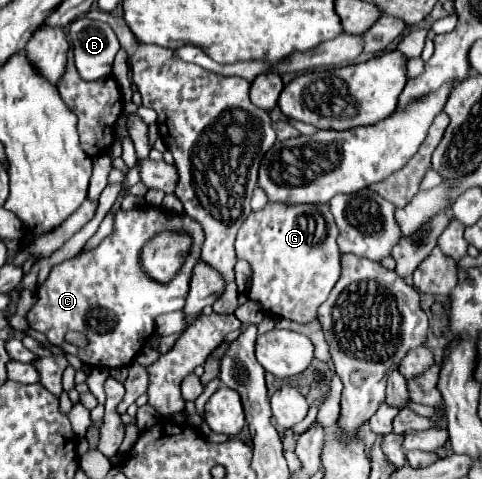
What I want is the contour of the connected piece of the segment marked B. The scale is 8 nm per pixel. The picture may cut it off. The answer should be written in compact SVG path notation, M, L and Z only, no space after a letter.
M80 17L68 27L74 45L74 65L82 79L94 81L112 73L112 61L120 43L108 23Z

